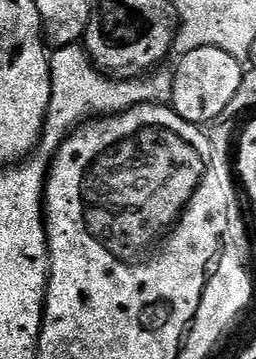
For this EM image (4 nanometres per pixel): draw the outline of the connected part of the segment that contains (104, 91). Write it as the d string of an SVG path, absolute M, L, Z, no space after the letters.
M84 46L59 47L51 55L51 105L45 118L45 130L41 132L40 150L52 153L61 146L65 136L90 117L115 115L136 107L139 103L164 104L173 94L173 77L167 70L154 70L144 77L115 79L97 70Z

